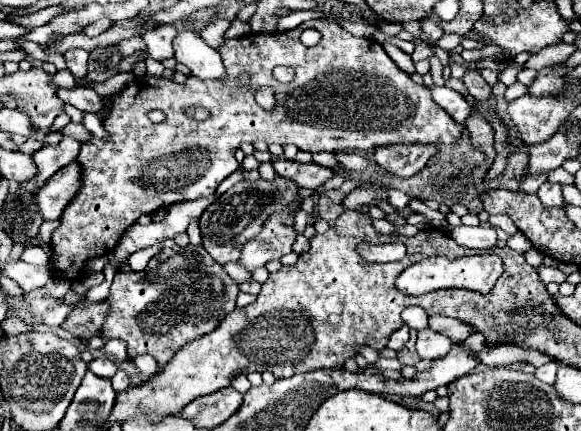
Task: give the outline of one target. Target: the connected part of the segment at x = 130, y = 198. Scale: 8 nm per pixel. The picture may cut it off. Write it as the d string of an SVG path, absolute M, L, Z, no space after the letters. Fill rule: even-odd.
M311 20L299 24L295 30L277 32L277 34L251 34L237 40L225 40L219 46L223 64L229 74L229 84L221 86L219 82L203 82L193 76L187 78L185 84L175 84L173 80L141 76L135 78L125 90L113 96L113 104L107 112L103 128L109 132L111 140L103 142L91 138L89 144L81 146L79 162L83 164L83 186L75 200L65 208L61 216L61 226L53 230L51 236L51 272L57 278L79 280L83 278L85 264L91 258L103 256L115 248L123 232L137 222L141 214L153 214L159 208L169 204L177 204L183 200L209 198L215 188L233 174L239 164L235 160L235 150L243 142L263 140L267 144L277 142L281 146L295 144L299 150L307 152L341 152L341 150L373 150L377 146L391 144L455 144L461 138L463 126L457 124L439 104L429 96L429 88L423 84L415 84L409 74L405 74L383 50L383 46L369 38L359 38L349 34L343 26L327 22L327 20ZM313 28L321 32L321 40L315 46L305 46L299 36L303 30ZM279 64L287 64L295 70L295 80L291 84L279 84L273 78L273 68ZM249 74L251 88L237 88L237 76ZM271 86L277 94L279 106L273 112L263 110L255 98L247 100L255 94L257 88ZM185 106L203 106L211 112L211 120L195 122L185 116ZM149 110L163 110L167 120L163 124L153 124L147 118Z

